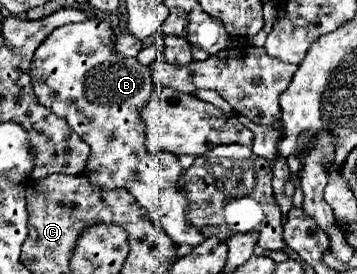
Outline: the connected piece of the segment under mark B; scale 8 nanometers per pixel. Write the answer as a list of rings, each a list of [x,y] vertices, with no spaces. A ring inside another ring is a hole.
[[[87,19],[85,23],[69,23],[55,29],[35,51],[31,59],[31,81],[33,91],[41,105],[51,109],[55,115],[67,119],[69,127],[91,147],[91,157],[87,161],[87,169],[83,171],[89,177],[95,189],[127,189],[137,205],[147,211],[151,221],[167,231],[171,241],[177,245],[199,245],[205,237],[185,221],[185,205],[187,199],[177,191],[177,177],[183,169],[177,163],[177,157],[172,153],[163,152],[153,156],[147,153],[143,145],[143,123],[139,121],[139,113],[145,101],[151,97],[155,89],[151,67],[137,63],[137,59],[125,59],[113,53],[115,35],[107,21]]]

